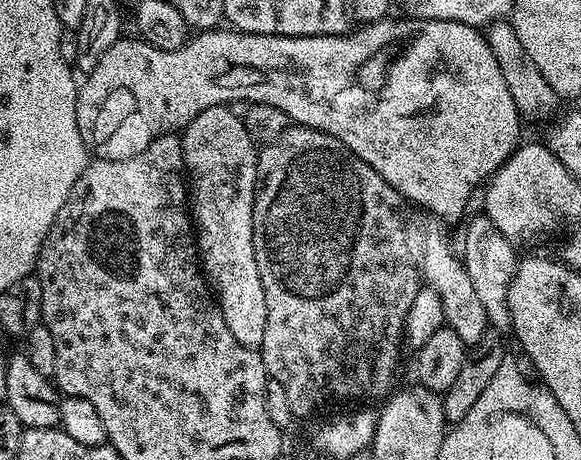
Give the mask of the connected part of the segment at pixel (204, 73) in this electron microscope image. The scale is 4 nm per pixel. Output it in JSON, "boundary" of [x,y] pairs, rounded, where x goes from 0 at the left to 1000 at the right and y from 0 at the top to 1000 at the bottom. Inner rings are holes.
{"boundary":[[[668,37],[606,63],[594,76],[547,76],[546,80],[497,80],[496,76],[425,76],[418,67],[403,63],[349,63],[330,74],[322,91],[313,93],[303,111],[279,111],[262,93],[251,93],[244,80],[219,85],[207,80],[167,133],[158,154],[148,157],[145,176],[134,191],[133,211],[133,280],[139,280],[139,298],[146,307],[151,330],[165,346],[193,346],[208,350],[222,341],[236,341],[243,324],[250,324],[270,298],[313,287],[353,237],[404,228],[410,215],[420,215],[420,226],[454,224],[472,228],[494,250],[503,270],[518,276],[537,276],[558,285],[561,293],[573,296],[587,307],[628,359],[642,365],[671,407],[678,407],[695,435],[716,441],[721,450],[737,450],[756,476],[769,485],[795,478],[806,465],[804,439],[818,413],[830,409],[857,372],[874,341],[895,317],[893,267],[897,252],[890,228],[883,228],[883,209],[876,202],[876,185],[869,185],[869,167],[862,161],[862,141],[855,141],[855,124],[849,124],[849,107],[842,107],[836,74],[823,59],[809,59],[793,46],[745,46],[744,41],[711,41],[692,37],[680,41]]]}

